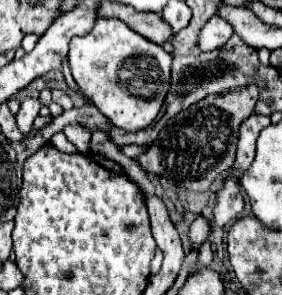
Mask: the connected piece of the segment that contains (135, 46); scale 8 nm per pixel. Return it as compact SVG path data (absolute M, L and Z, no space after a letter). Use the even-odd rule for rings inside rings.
M100 18L94 28L70 42L68 66L80 92L118 128L136 132L160 112L168 92L172 56L116 18Z

